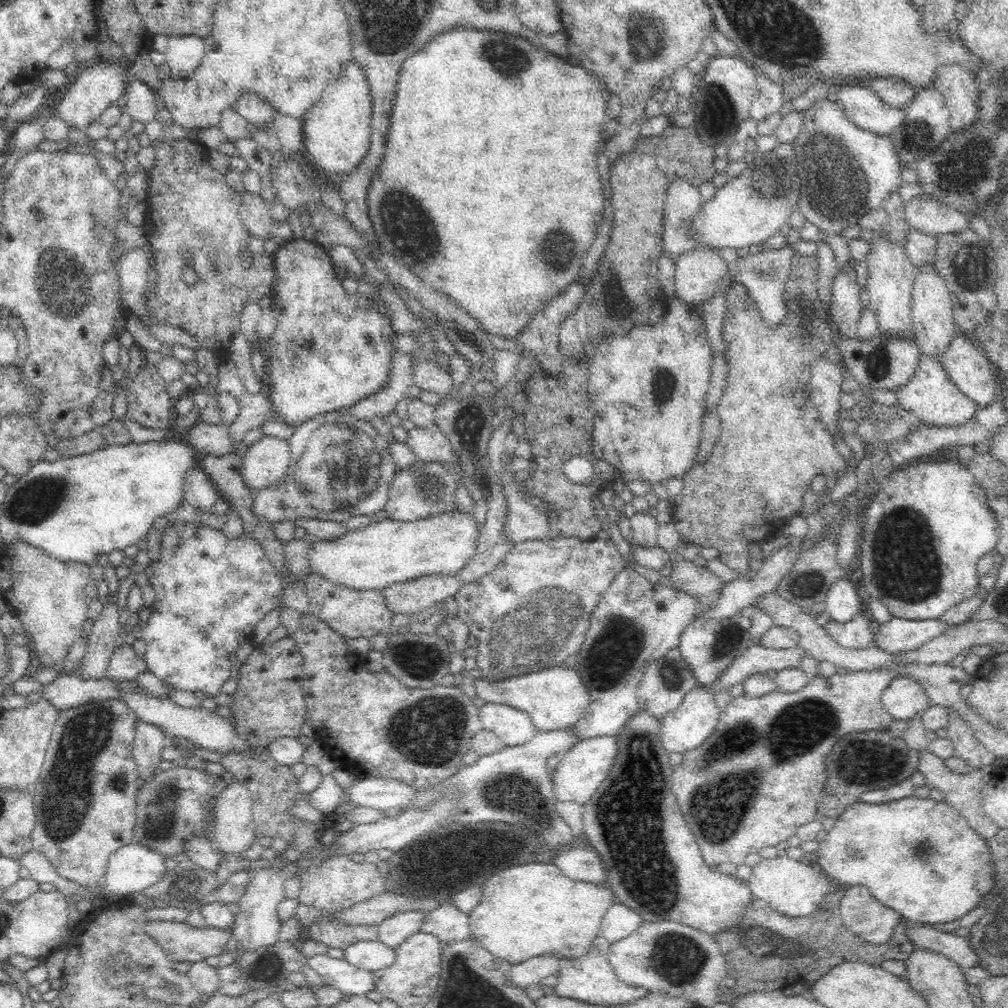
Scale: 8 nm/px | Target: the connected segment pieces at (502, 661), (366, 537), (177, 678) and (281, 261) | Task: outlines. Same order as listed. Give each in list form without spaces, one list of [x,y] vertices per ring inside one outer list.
[[[604,536],[585,541],[570,537],[562,537],[561,539],[550,539],[549,541],[527,540],[517,542],[499,565],[500,566],[498,566],[492,574],[488,574],[488,576],[469,582],[468,584],[463,584],[462,588],[458,589],[454,599],[458,606],[458,613],[456,616],[467,626],[472,639],[479,640],[476,660],[477,668],[483,672],[482,678],[500,680],[506,680],[513,676],[525,675],[526,673],[540,672],[542,669],[549,669],[550,666],[560,666],[560,664],[564,664],[566,658],[577,656],[578,652],[581,651],[583,640],[588,634],[591,625],[591,614],[598,606],[602,595],[609,590],[610,585],[618,578],[618,574],[620,574],[622,570],[626,570],[625,560],[622,559],[622,555],[620,555],[614,543],[612,543],[611,540],[606,541],[606,537]]]
[[[455,507],[434,516],[408,522],[385,519],[362,530],[350,531],[337,541],[314,541],[312,550],[308,551],[308,560],[313,576],[320,576],[354,590],[377,591],[428,576],[456,578],[479,553],[480,533],[481,525],[474,519],[474,513],[466,513]]]
[[[178,523],[173,529],[166,528],[161,538],[161,556],[160,561],[155,567],[150,563],[144,570],[150,579],[150,584],[155,590],[155,599],[152,604],[152,613],[150,614],[146,627],[142,631],[142,640],[146,642],[146,652],[143,658],[146,661],[148,670],[156,675],[158,680],[166,683],[174,688],[173,690],[184,690],[184,692],[203,692],[206,696],[214,698],[218,696],[230,677],[232,670],[232,661],[230,657],[234,654],[243,654],[251,646],[252,634],[258,626],[258,622],[266,616],[272,609],[277,606],[278,594],[280,594],[281,577],[276,573],[276,569],[272,567],[272,563],[267,559],[262,543],[257,538],[252,538],[243,533],[234,540],[230,540],[224,536],[222,529],[212,529],[208,525],[187,526],[187,523]]]
[[[312,237],[277,245],[272,258],[275,275],[272,308],[276,310],[278,326],[269,339],[272,348],[267,356],[271,382],[268,386],[272,391],[268,399],[275,406],[280,421],[291,426],[300,425],[318,415],[344,412],[380,392],[388,384],[394,354],[399,351],[394,342],[398,333],[393,330],[384,306],[377,300],[346,292],[329,251]]]

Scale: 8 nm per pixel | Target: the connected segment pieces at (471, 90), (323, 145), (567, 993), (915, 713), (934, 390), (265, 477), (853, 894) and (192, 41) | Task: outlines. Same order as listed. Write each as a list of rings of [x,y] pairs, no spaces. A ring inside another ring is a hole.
[[[458,28],[436,36],[426,48],[406,60],[406,66],[399,74],[396,84],[396,98],[390,110],[390,132],[386,136],[386,146],[382,154],[382,164],[378,164],[368,192],[366,207],[372,223],[372,231],[377,244],[405,264],[428,288],[446,294],[459,308],[474,318],[479,328],[487,334],[514,340],[550,300],[560,295],[582,272],[582,262],[586,252],[592,248],[604,212],[602,182],[596,166],[596,152],[602,146],[602,130],[609,120],[606,111],[610,106],[604,92],[600,92],[596,82],[586,69],[576,62],[561,58],[547,46],[532,45],[531,40],[521,34],[508,32],[480,32]],[[384,196],[414,196],[428,200],[382,200]]]
[[[350,61],[323,93],[320,102],[304,115],[302,144],[310,154],[308,161],[317,170],[320,169],[325,176],[336,174],[342,178],[354,172],[370,150],[370,118],[373,113],[371,95],[364,72],[356,61]]]
[[[598,936],[583,957],[578,957],[573,961],[562,960],[559,970],[556,972],[558,975],[558,984],[555,986],[556,994],[559,997],[598,1005],[598,1007],[617,1007],[632,1004],[645,997],[648,992],[644,988],[632,988],[616,976],[614,967],[610,964],[608,958],[610,947],[610,943],[606,942],[604,937]]]
[[[908,676],[896,679],[882,695],[884,710],[888,711],[893,720],[920,719],[934,704],[931,703],[924,687],[919,680]]]
[[[921,354],[918,370],[915,370],[911,381],[903,389],[900,389],[897,395],[899,405],[926,427],[962,428],[974,420],[979,409],[976,403],[960,392],[942,364]]]
[[[266,436],[246,447],[242,455],[242,478],[253,492],[276,484],[291,463],[291,450],[286,440]]]
[[[848,887],[840,904],[843,924],[858,938],[874,944],[888,945],[902,916],[879,904],[866,887]]]
[[[171,36],[163,52],[164,64],[167,64],[170,70],[169,76],[182,80],[192,76],[204,58],[205,45],[205,41],[200,37]]]

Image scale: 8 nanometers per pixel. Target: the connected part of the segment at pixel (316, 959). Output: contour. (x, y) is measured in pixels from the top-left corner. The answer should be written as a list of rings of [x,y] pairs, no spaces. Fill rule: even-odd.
[[[316,955],[308,961],[309,967],[320,974],[328,986],[344,994],[365,995],[375,988],[373,973],[356,968],[345,958],[335,959],[330,955]]]

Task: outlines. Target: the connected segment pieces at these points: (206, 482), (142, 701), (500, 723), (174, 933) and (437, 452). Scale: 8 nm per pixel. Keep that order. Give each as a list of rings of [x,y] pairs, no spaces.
[[[203,467],[196,469],[195,473],[185,478],[185,500],[191,504],[195,510],[212,514],[212,506],[220,499],[221,495],[216,490],[214,484],[203,471]]]
[[[111,680],[119,681],[123,691],[121,695],[125,703],[132,709],[132,712],[137,716],[138,720],[151,725],[159,726],[168,736],[176,738],[185,738],[189,742],[193,742],[199,748],[206,748],[211,752],[221,752],[223,754],[232,752],[232,750],[248,750],[249,744],[240,738],[236,733],[234,726],[226,718],[219,715],[210,715],[208,711],[199,708],[184,708],[176,705],[170,699],[154,699],[144,695],[142,691],[136,691],[136,683],[133,680]]]
[[[486,703],[479,708],[479,717],[481,718],[483,728],[494,733],[500,739],[503,746],[508,748],[526,744],[539,731],[527,712],[503,704]]]
[[[150,921],[146,923],[146,932],[152,936],[165,950],[166,956],[172,963],[200,962],[209,956],[220,956],[233,936],[233,927],[220,930],[218,928],[194,928],[188,923]]]
[[[437,425],[430,428],[414,428],[408,434],[408,447],[416,461],[422,463],[456,462],[457,457],[446,435]]]

